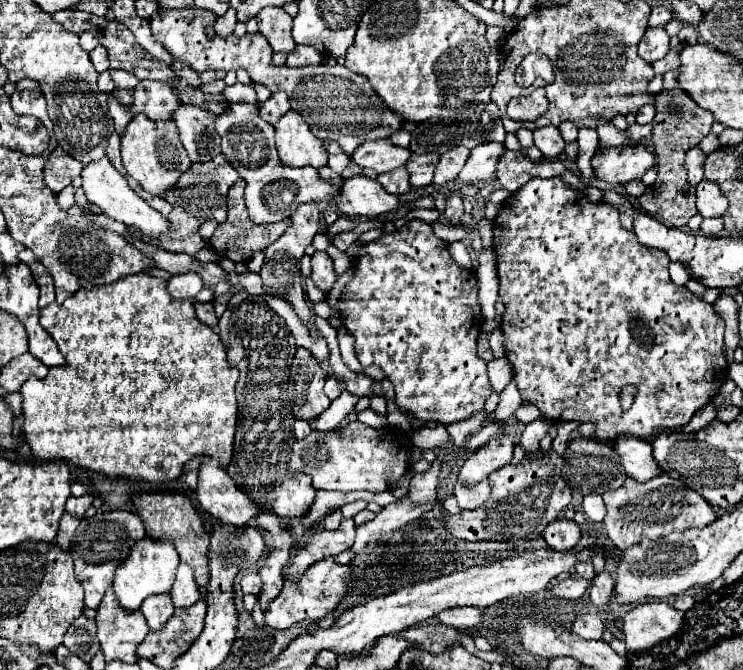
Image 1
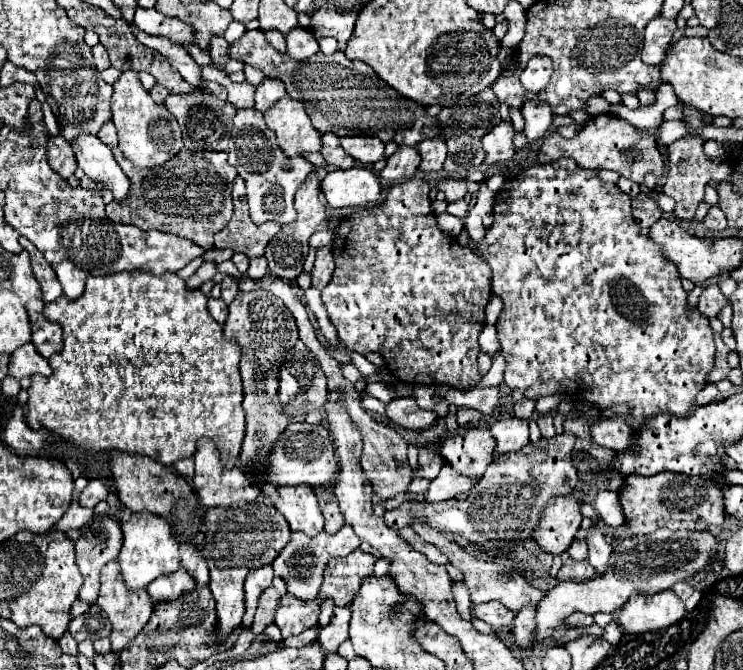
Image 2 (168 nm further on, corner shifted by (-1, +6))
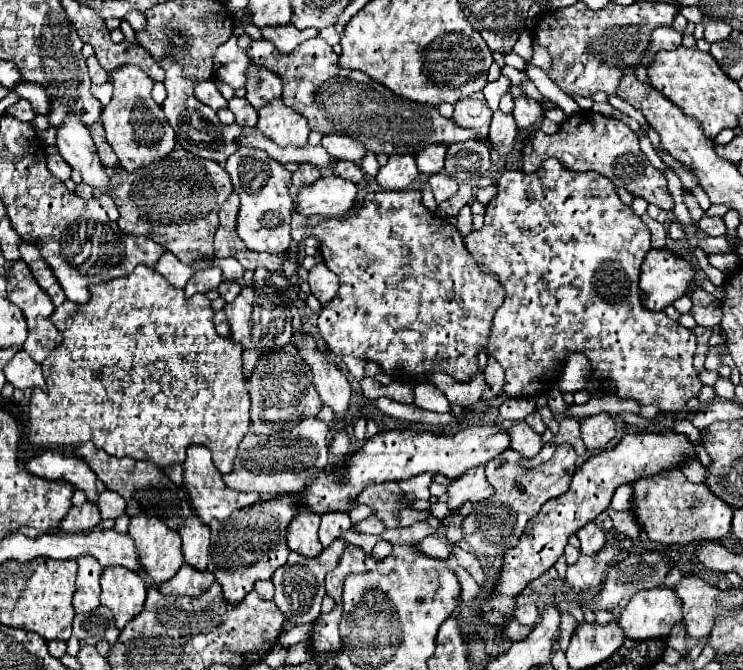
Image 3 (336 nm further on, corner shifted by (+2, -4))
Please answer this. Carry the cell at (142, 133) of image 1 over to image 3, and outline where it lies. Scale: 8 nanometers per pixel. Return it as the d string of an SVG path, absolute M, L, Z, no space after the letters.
M131 64L111 70L109 82L113 84L113 98L101 112L101 124L105 128L105 138L115 150L121 166L127 172L133 172L141 166L149 166L157 158L167 156L175 148L175 132L171 130L167 118L163 118L161 106L157 106L151 98L155 82L139 66Z

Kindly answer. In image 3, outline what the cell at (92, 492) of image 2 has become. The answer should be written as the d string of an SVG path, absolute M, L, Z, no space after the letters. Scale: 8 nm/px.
M103 490L99 494L99 512L101 512L101 518L107 520L107 518L119 518L121 514L125 514L125 504L123 498L111 490Z

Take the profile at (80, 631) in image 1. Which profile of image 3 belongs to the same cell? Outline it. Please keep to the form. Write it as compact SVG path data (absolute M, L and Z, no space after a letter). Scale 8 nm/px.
M99 606L93 612L75 616L73 634L79 638L81 646L97 644L99 640L107 640L115 644L119 630L115 626L115 620L111 618L111 610L107 610L105 606Z

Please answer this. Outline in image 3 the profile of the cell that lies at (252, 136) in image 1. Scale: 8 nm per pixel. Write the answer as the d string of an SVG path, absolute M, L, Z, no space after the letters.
M239 148L227 162L225 170L231 176L233 188L239 190L241 206L237 214L237 234L255 252L281 254L291 248L291 210L293 198L289 194L291 172L283 164L269 160L263 150Z

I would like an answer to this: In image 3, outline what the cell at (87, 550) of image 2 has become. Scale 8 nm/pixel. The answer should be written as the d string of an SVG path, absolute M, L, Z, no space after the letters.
M91 556L77 558L77 564L79 570L77 570L77 584L75 584L77 590L73 596L73 608L75 612L91 612L99 606L99 596L101 596L99 578L103 568Z

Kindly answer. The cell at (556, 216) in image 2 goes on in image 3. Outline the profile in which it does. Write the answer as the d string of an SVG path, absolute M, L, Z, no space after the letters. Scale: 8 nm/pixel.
M549 158L545 160L539 170L525 174L519 170L509 170L503 172L503 176L497 180L497 196L487 204L487 212L485 212L485 224L479 230L473 230L469 236L465 236L465 246L471 252L471 256L475 258L477 264L485 266L489 272L499 276L499 282L503 284L507 296L503 306L495 312L493 318L493 328L491 328L491 338L489 338L489 354L503 366L505 370L505 392L511 398L527 398L527 396L541 396L547 392L547 386L551 386L551 380L557 380L563 368L563 362L569 354L573 352L585 352L585 354L597 354L595 364L591 364L593 376L601 378L603 382L613 382L617 386L617 396L621 398L635 398L641 406L653 404L659 406L665 412L671 410L681 410L689 398L697 398L699 390L703 388L697 370L693 366L693 354L697 348L697 340L695 334L687 328L683 328L679 322L669 320L665 316L665 312L651 312L641 304L639 298L639 268L647 256L647 252L651 250L651 232L647 230L647 226L643 224L643 220L631 210L631 206L625 206L619 200L619 194L613 186L611 180L603 178L601 174L595 172L587 172L587 174L575 174L573 170L567 170L565 166L561 166L561 162L557 158Z

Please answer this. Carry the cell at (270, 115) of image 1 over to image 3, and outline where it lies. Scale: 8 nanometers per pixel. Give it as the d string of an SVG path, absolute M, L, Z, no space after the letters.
M249 62L247 66L247 100L255 110L259 110L263 104L281 98L281 78L271 72L263 70L261 66L255 66L255 62Z

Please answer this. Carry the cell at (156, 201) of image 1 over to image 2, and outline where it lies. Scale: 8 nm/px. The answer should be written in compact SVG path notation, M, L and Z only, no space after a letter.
M106 122L106 124L102 126L102 132L98 132L98 138L111 149L117 146L118 135L113 122Z

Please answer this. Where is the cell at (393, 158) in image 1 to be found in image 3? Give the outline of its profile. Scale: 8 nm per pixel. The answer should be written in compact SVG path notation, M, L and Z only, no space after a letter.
M323 134L321 146L331 156L335 156L337 160L349 160L349 162L355 162L355 164L359 164L363 154L367 152L367 148L359 140L347 138L345 134Z

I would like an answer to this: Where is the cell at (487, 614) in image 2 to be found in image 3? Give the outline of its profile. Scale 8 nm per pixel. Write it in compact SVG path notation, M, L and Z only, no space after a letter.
M511 620L511 622L507 624L507 628L503 630L503 634L505 634L509 640L519 642L519 640L527 638L527 636L531 634L531 630L533 630L533 626L523 626L523 624L519 624L517 620Z

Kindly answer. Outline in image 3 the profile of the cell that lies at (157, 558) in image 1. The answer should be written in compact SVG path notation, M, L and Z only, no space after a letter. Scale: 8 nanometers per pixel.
M133 516L129 534L139 550L145 572L159 584L177 574L183 564L181 538L177 530L171 530L155 516Z

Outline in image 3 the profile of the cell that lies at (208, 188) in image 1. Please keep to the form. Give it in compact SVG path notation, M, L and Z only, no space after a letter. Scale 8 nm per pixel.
M175 148L167 158L151 162L151 166L135 172L105 168L111 178L107 190L95 188L95 198L107 194L119 210L119 228L133 236L145 236L173 252L181 262L193 264L205 256L213 256L213 236L219 228L219 208L231 196L233 186L225 168L213 160L187 154Z

